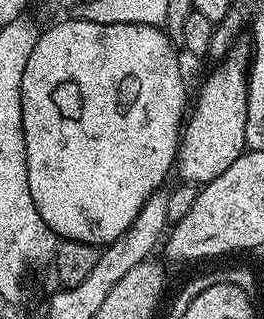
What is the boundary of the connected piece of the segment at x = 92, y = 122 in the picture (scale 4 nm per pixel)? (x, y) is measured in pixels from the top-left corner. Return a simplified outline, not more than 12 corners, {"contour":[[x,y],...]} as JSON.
{"contour":[[64,20],[22,70],[30,198],[107,246],[177,163],[167,31]]}

